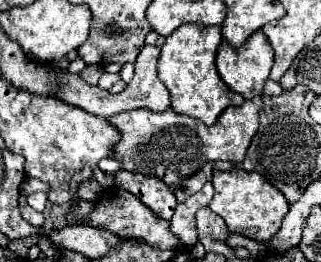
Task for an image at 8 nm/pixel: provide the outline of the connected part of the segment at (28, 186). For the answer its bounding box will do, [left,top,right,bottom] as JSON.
[21,177,49,195]

